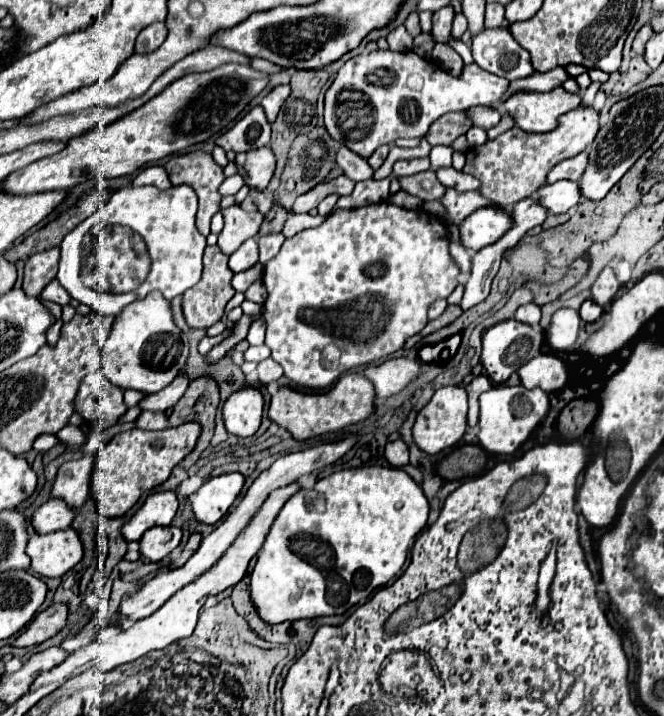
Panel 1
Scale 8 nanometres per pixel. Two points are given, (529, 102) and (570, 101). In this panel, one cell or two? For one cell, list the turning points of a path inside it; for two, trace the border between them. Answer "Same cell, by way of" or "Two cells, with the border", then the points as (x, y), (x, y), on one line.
Same cell, by way of (548, 106)

